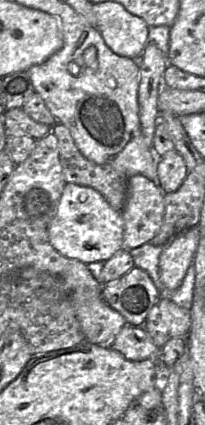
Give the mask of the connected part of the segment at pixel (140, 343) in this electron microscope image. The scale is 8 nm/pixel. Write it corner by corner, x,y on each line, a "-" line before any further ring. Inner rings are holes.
125,325
114,337
110,346
116,351
122,353
128,360
142,361
152,359
156,360
160,365
160,348
154,344
151,336
143,326

